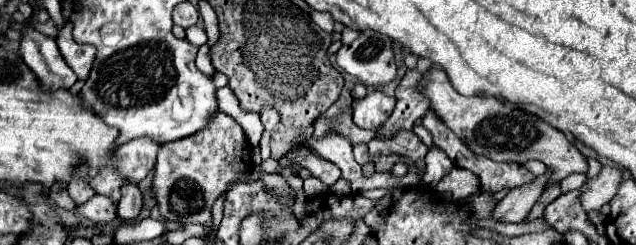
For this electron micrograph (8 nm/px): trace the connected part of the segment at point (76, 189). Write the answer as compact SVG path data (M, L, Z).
M80 165L78 169L76 169L76 175L70 179L70 183L68 183L68 193L70 193L70 197L76 201L76 203L82 203L82 201L88 201L96 191L92 189L92 185L88 183L88 179L86 179L86 175L88 175L88 167L86 165Z

